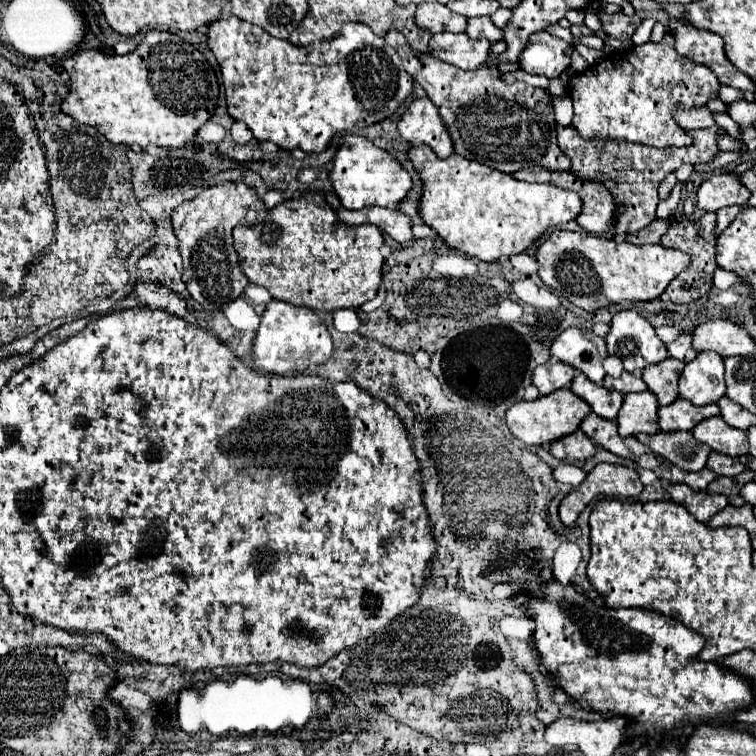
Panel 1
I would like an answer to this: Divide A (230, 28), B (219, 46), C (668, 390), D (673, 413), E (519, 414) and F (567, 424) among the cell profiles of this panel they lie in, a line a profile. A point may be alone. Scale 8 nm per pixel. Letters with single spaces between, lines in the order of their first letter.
A B
C
D
E F

